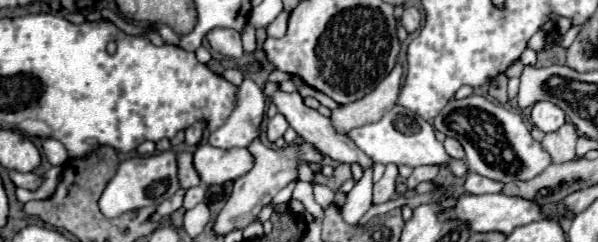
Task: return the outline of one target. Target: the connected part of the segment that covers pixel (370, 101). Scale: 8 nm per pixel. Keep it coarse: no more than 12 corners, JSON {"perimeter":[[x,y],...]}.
{"perimeter":[[402,65],[372,93],[332,109],[332,127],[348,135],[380,121],[396,105]]}

